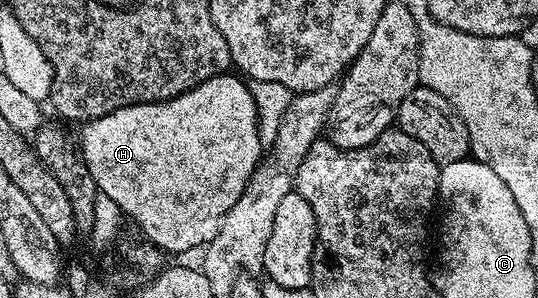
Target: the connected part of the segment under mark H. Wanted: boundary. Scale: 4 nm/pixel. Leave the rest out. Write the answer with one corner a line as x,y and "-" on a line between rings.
232,75
215,76
169,100
159,100
149,104
135,104
134,106
126,106
122,110
114,110
102,118
94,118
87,121
81,127
84,129
79,129
80,149
84,155
86,166
96,183
97,193
103,199
105,196
112,203
109,205
119,209
127,219
129,216
144,231
146,236
144,238
159,249
161,253
163,253
162,251
188,252
191,248
200,250
208,245
218,234
218,230
222,226
222,218
226,218
226,214
232,209
234,202
238,202
238,198
242,198
242,190
246,190
246,182
250,182
254,170
260,165
262,145
259,138
259,112
255,108
254,98
251,96
249,85
239,75
236,75
237,77

